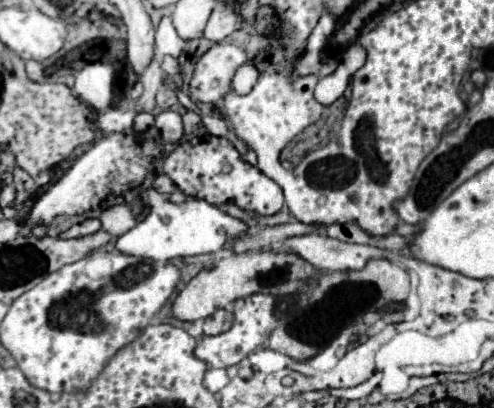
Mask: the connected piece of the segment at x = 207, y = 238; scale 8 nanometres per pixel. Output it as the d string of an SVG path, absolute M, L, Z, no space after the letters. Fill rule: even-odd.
M148 188L146 194L154 194L150 198L150 214L144 222L138 222L136 228L130 232L122 234L116 242L116 250L130 254L130 256L144 256L152 258L158 262L168 262L172 258L186 258L186 256L196 256L196 254L212 254L222 250L224 242L232 236L240 236L248 232L248 224L222 212L220 208L204 202L190 198L182 204L170 202L162 198L160 192L154 188Z

